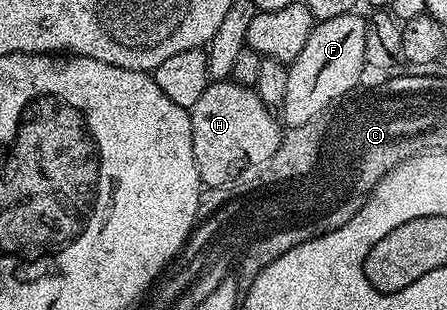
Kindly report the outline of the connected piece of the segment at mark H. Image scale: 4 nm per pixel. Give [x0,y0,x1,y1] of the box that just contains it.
[190,81,282,189]

